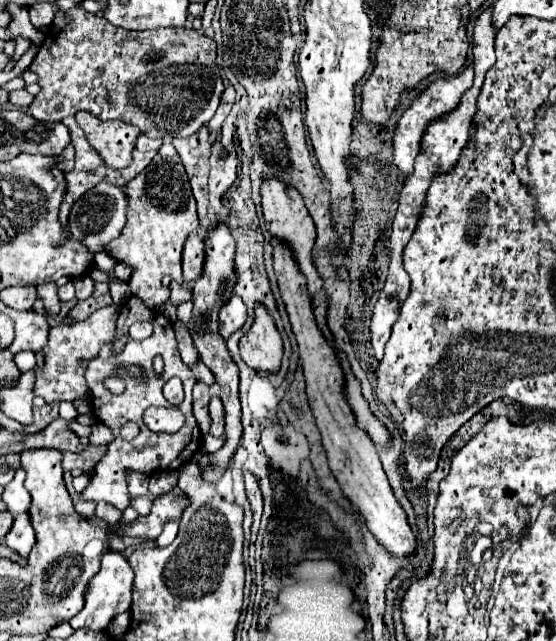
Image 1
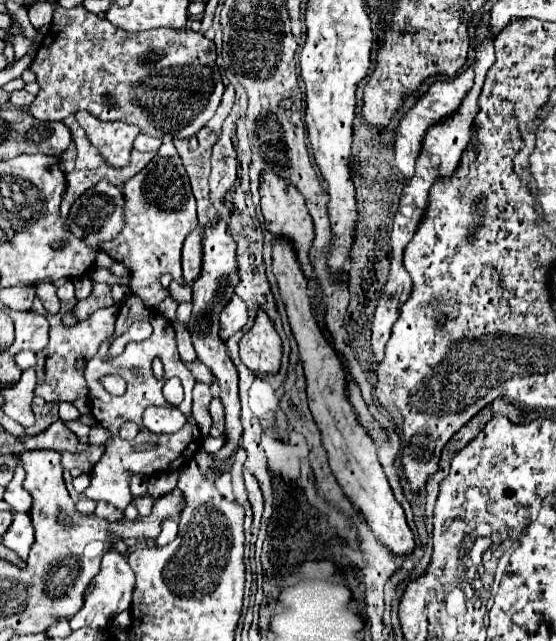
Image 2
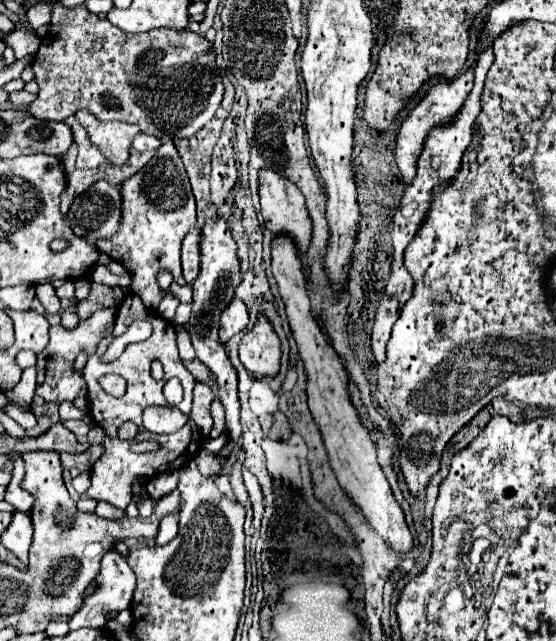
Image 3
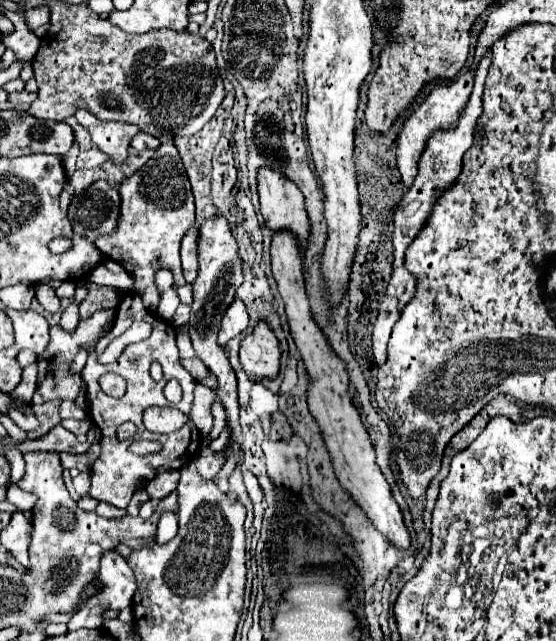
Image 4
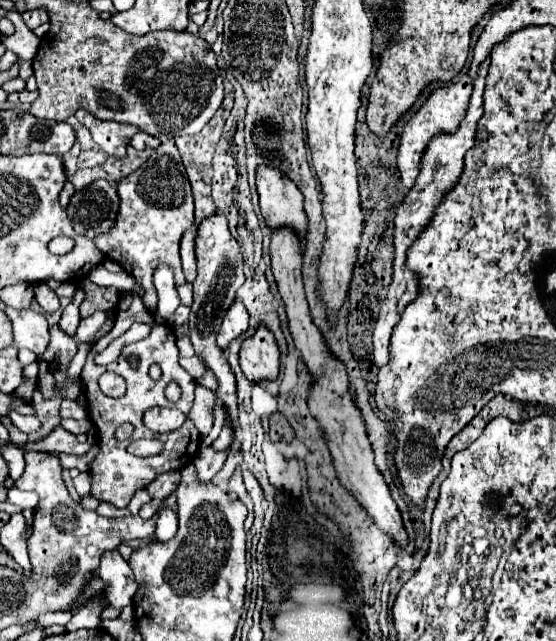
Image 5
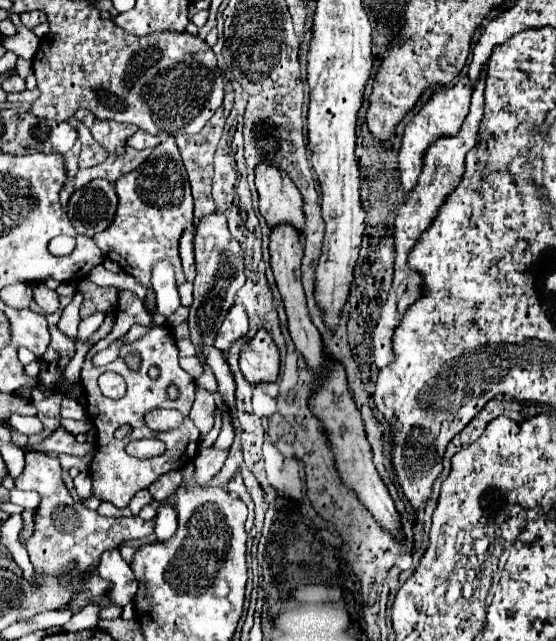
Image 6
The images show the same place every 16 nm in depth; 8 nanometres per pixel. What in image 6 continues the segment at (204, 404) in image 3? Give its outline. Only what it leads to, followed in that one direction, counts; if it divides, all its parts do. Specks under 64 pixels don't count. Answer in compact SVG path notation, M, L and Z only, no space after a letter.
M196 388L196 398L190 410L190 420L196 424L201 436L205 436L212 430L214 408L216 408L216 396L208 390Z

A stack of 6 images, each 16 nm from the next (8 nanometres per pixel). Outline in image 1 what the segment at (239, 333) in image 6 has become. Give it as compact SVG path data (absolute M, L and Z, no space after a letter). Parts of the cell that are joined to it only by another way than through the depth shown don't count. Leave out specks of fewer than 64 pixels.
M232 294L232 298L220 308L220 334L228 338L234 330L238 330L246 322L246 306L240 296Z

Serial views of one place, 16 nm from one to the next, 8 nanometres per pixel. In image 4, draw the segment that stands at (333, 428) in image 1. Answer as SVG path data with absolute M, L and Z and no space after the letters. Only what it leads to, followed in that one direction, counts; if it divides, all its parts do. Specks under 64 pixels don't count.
M276 232L272 238L272 274L278 282L278 292L286 304L288 324L292 338L298 346L300 358L306 366L310 384L308 384L308 408L314 420L318 422L322 430L324 444L330 452L330 462L336 472L336 478L340 480L340 486L356 500L356 504L366 512L368 520L372 520L372 526L394 546L400 550L408 550L412 544L410 532L404 524L404 516L400 506L396 504L390 484L386 482L380 466L376 464L376 450L368 436L368 430L364 428L360 420L360 412L356 412L356 406L352 404L352 396L348 392L348 372L344 362L336 356L336 352L326 342L322 330L312 318L310 302L306 296L304 286L304 274L302 274L302 260L300 260L300 248L292 234L288 232Z

